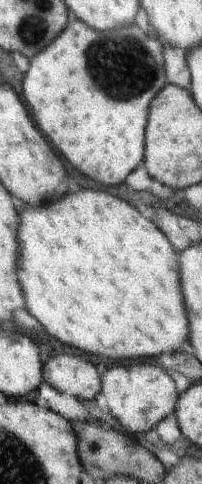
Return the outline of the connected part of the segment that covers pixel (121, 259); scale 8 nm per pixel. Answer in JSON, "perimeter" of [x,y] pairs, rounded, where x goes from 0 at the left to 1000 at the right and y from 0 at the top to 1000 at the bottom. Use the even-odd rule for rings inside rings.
{"perimeter":[[[406,390],[386,399],[337,399],[327,407],[307,407],[277,419],[238,419],[208,428],[149,428],[139,436],[129,428],[109,436],[89,436],[99,444],[99,469],[89,469],[89,548],[79,548],[79,568],[89,568],[89,585],[109,593],[109,610],[129,622],[129,638],[188,659],[188,667],[277,700],[376,717],[416,721],[436,729],[475,729],[505,738],[545,738],[545,742],[653,742],[653,738],[772,738],[802,725],[861,725],[891,717],[891,705],[921,700],[921,651],[901,638],[901,618],[881,605],[881,548],[871,548],[871,531],[861,531],[861,514],[842,510],[832,494],[762,469],[752,457],[733,457],[713,444],[693,444],[663,428],[644,428],[634,419],[614,419],[604,411],[545,403],[545,399],[505,399],[475,390]]]}

